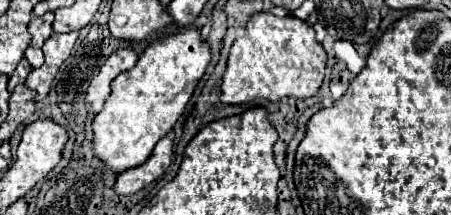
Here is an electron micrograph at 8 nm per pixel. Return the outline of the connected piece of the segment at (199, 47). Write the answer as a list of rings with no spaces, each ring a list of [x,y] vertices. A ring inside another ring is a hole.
[[[194,28],[154,40],[142,52],[136,66],[112,82],[112,94],[92,122],[94,156],[116,174],[146,162],[156,142],[174,128],[184,112],[208,62],[210,48],[200,40],[200,32]]]

